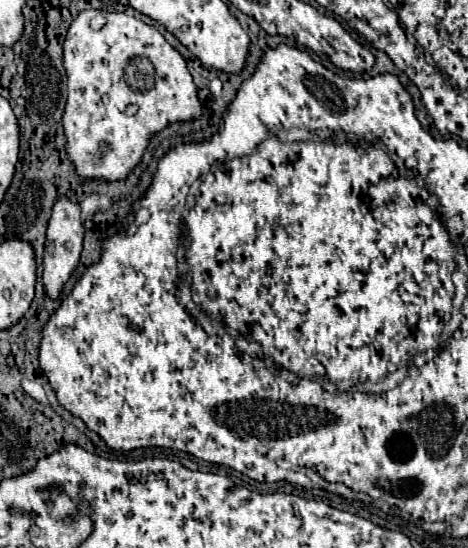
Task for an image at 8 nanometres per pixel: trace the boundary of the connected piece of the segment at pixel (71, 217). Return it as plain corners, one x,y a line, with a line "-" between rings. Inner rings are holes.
61,195
53,205
53,215
49,219
47,241
45,241
45,255
43,255
43,283
49,297
55,299
59,295
63,283
71,277
73,269
77,267
81,247
83,247
83,235
85,235
85,227
81,223
81,205
75,199

